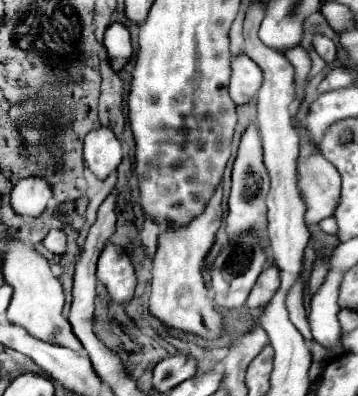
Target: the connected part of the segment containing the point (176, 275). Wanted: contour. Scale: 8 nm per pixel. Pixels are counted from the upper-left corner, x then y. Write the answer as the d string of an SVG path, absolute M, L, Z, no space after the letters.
M222 185L218 187L206 211L200 217L196 217L186 227L174 227L174 231L164 231L158 237L158 249L152 261L150 313L158 321L170 325L172 329L198 335L202 339L220 339L222 335L226 335L222 313L216 311L212 299L208 297L208 289L202 275L206 255L214 245L216 231L222 219L220 201L222 201Z

